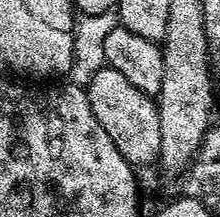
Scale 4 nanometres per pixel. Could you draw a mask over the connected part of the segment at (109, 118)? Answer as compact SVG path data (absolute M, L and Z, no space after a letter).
M110 65L103 66L100 72L96 72L96 76L92 76L89 86L85 87L85 92L92 104L92 112L96 112L96 120L100 120L100 128L104 128L108 136L112 136L112 144L116 144L124 160L128 160L135 168L141 168L157 159L160 152L160 112L157 101L151 95L136 88L127 77L122 76Z

